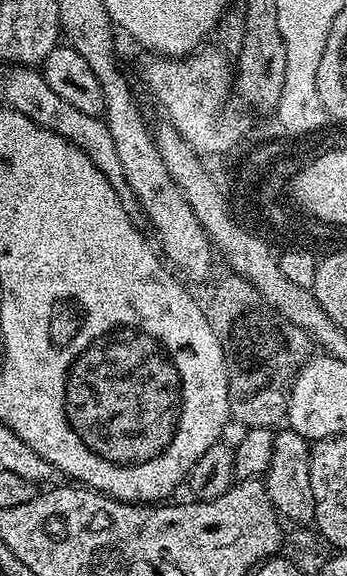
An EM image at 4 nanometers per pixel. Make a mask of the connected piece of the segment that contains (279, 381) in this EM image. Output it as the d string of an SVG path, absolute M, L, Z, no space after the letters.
M237 274L229 275L215 286L214 293L210 296L210 304L207 303L205 309L208 322L224 350L230 414L233 419L244 422L247 428L274 428L286 420L290 387L298 377L300 369L312 358L312 341L304 330L283 320L273 308L268 307L260 290L256 290L252 282Z

